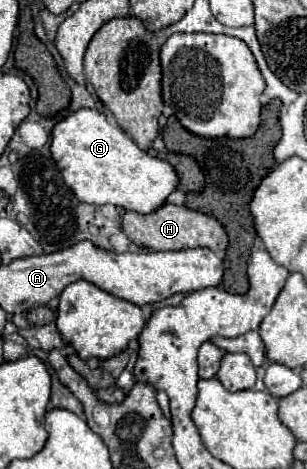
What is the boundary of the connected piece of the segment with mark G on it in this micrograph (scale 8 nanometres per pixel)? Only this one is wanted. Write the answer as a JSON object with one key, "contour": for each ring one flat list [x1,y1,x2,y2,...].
{"contour":[[83,108,67,118,63,118,51,132,51,154,57,162,57,168,61,170,61,176,65,184,77,194,81,202,103,206,113,204,117,208,123,208,127,212,139,212,139,214,151,214,165,206,169,194,173,194,179,188,179,172,161,158,149,156,143,152,117,124,109,122,105,114,97,112,95,108]]}

